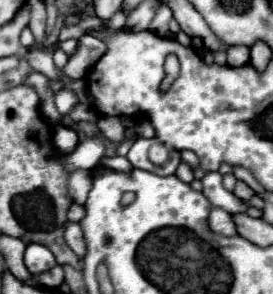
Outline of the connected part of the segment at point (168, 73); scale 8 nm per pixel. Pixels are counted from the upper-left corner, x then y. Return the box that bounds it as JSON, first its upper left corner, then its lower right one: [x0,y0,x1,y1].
[160,55,180,92]

